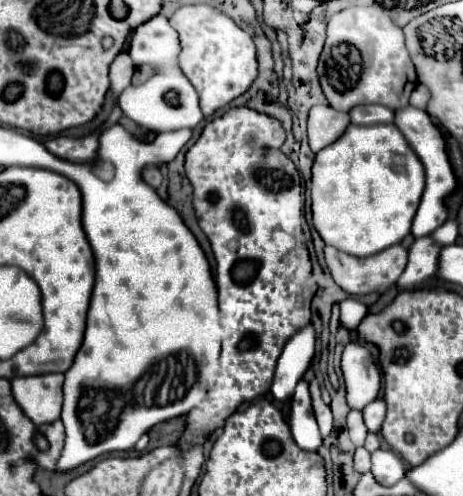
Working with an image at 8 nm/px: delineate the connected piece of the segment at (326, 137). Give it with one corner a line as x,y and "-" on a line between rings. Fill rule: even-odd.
315,105
309,111
309,123
307,123
309,147
315,153
325,149
333,141
337,141
349,125
351,125
349,113
335,111
329,105

